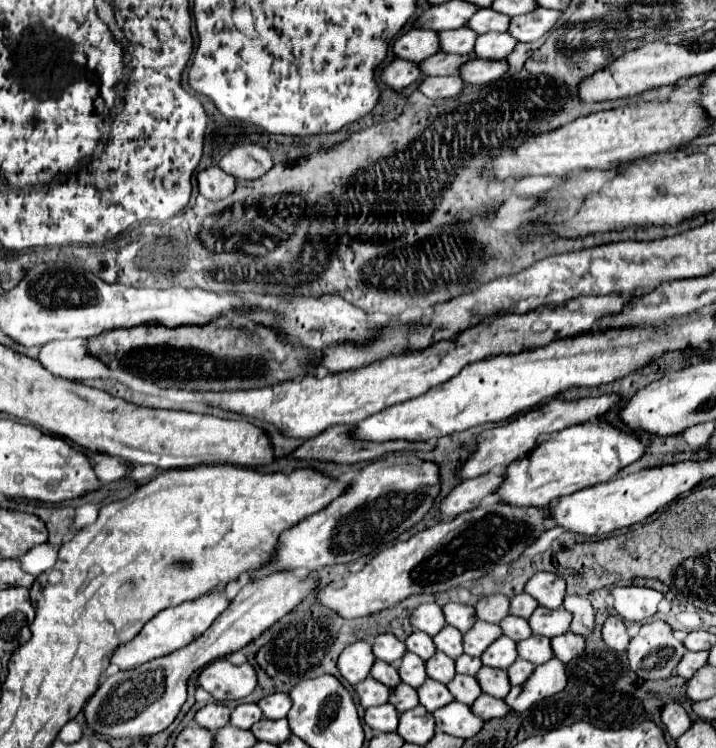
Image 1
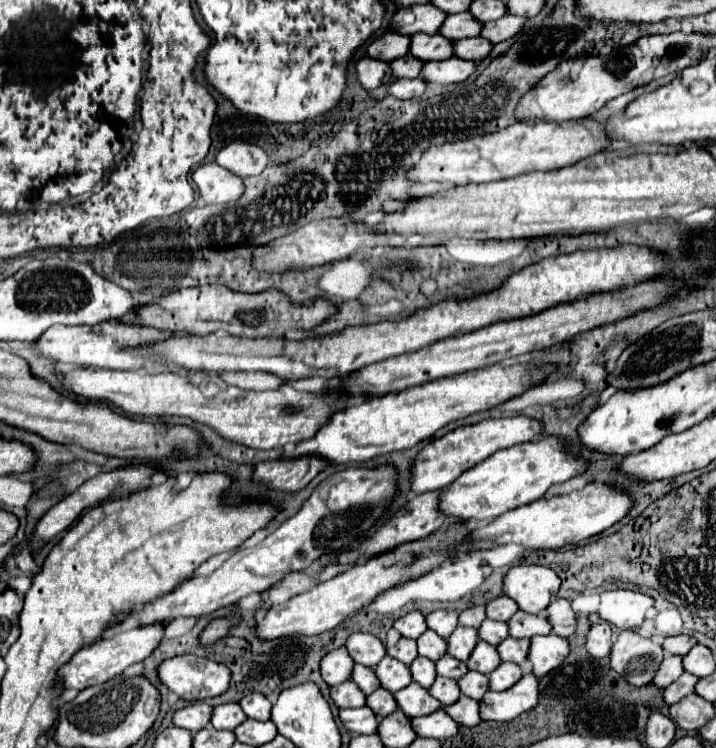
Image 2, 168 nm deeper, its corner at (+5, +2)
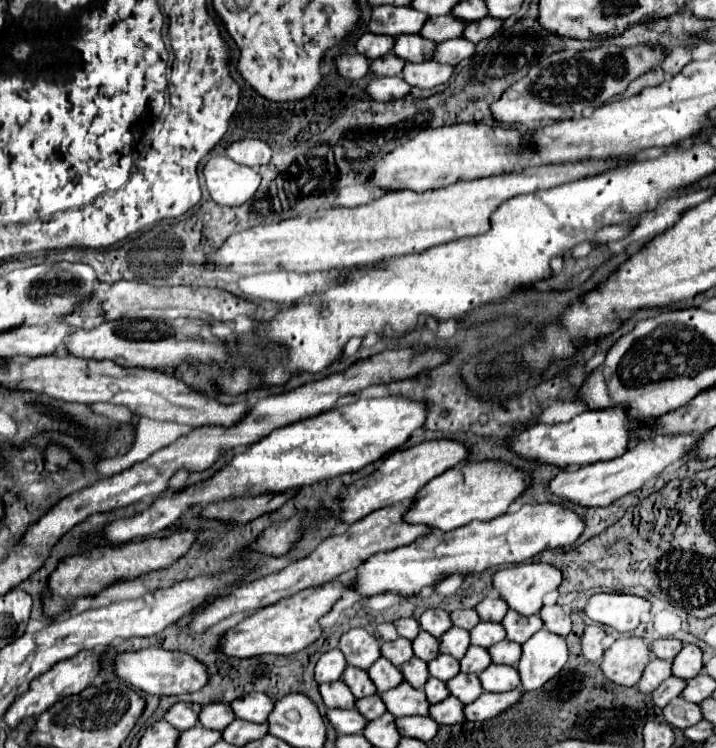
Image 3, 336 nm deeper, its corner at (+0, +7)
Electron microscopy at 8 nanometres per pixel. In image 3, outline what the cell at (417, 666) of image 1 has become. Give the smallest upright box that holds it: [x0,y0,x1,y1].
[368,658,404,692]

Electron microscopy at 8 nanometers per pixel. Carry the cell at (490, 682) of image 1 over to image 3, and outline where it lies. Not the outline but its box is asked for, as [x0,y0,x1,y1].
[446,674,484,704]

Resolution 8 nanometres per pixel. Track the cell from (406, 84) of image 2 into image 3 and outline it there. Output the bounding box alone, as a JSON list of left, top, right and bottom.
[366,76,412,102]

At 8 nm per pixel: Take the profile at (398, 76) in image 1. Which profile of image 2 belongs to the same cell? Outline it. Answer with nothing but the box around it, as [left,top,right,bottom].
[355,57,391,89]

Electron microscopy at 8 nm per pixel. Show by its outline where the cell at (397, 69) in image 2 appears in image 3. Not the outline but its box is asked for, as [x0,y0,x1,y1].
[370,54,406,76]

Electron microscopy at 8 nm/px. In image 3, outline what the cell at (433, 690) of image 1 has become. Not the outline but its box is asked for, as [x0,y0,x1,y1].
[380,684,428,718]

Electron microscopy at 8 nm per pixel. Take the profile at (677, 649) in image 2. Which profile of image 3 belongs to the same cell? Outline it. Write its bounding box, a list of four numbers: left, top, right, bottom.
[650,638,684,660]

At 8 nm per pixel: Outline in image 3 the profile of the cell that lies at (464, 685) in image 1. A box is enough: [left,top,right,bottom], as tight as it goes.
[424,678,448,704]

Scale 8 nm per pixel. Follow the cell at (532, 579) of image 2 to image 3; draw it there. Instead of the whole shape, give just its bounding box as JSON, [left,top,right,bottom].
[492,562,562,616]

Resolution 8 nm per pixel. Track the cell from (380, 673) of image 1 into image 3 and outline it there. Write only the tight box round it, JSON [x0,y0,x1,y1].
[344,666,376,698]

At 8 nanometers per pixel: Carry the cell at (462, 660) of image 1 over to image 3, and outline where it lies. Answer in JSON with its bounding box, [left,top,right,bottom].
[428,654,460,682]

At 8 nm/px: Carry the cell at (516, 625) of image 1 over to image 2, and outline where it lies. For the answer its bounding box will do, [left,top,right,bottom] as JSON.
[477,619,509,645]

